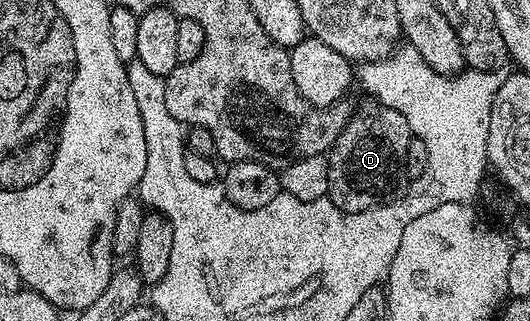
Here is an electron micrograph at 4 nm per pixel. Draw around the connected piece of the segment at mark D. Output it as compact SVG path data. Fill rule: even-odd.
M366 99L361 109L354 111L349 117L347 126L333 143L327 153L329 162L329 194L328 199L339 211L362 212L380 204L392 203L402 195L407 179L403 174L405 161L410 159L407 146L411 133L407 126L407 118L399 114L399 110L391 110L391 106L383 106L377 99Z

